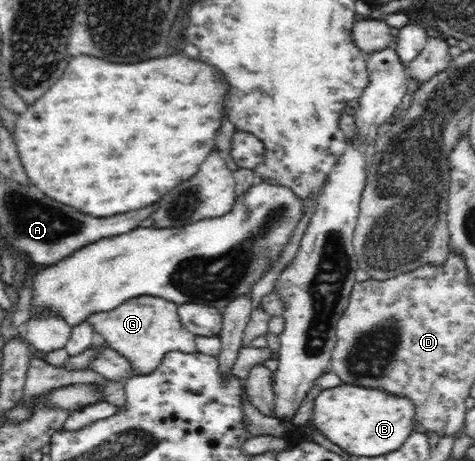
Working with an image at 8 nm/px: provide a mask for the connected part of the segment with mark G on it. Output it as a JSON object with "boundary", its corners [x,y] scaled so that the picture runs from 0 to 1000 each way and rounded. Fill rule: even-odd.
{"boundary":[[[288,642],[242,672],[192,681],[183,698],[196,711],[196,720],[219,733],[229,755],[246,761],[276,787],[280,816],[322,807],[354,764],[402,768],[417,761],[411,727],[379,696],[375,659],[335,642]]]}

